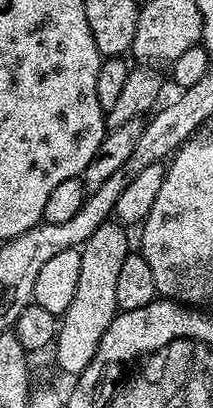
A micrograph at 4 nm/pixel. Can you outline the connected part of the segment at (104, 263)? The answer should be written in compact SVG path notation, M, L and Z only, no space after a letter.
M118 220L107 221L79 249L81 255L81 276L77 279L77 295L73 303L62 313L59 332L55 335L53 354L55 361L67 373L78 375L89 367L109 323L113 323L115 314L120 312L117 303L117 274L125 264L127 254L132 252L133 245L127 238L128 230Z

